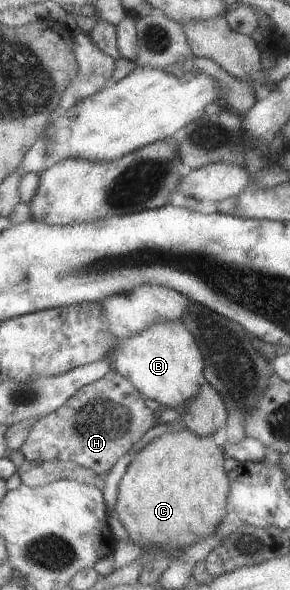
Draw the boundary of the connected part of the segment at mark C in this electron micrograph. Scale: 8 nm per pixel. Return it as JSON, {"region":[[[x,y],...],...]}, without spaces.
{"region":[[[183,426],[183,429],[177,429],[177,431],[165,431],[161,435],[157,435],[154,439],[151,439],[144,447],[141,447],[135,451],[135,455],[131,457],[125,473],[121,475],[116,485],[115,491],[115,503],[113,503],[113,512],[116,514],[119,523],[125,531],[122,540],[127,543],[133,543],[137,545],[141,551],[139,551],[139,557],[134,561],[138,561],[141,565],[156,561],[160,557],[163,557],[169,563],[173,561],[173,552],[181,553],[185,547],[197,543],[201,537],[209,537],[213,535],[213,531],[217,529],[219,521],[223,521],[223,515],[225,515],[225,498],[227,497],[228,479],[227,479],[227,459],[223,457],[221,453],[222,446],[217,445],[213,440],[213,435],[207,435],[207,437],[199,437],[195,433],[191,433],[189,429]]]}

